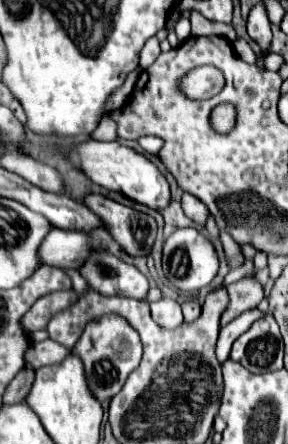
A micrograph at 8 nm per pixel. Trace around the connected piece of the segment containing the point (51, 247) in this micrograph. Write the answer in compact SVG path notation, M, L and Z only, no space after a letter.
M52 229L38 247L40 265L56 265L60 269L78 269L92 251L92 239L88 235Z

